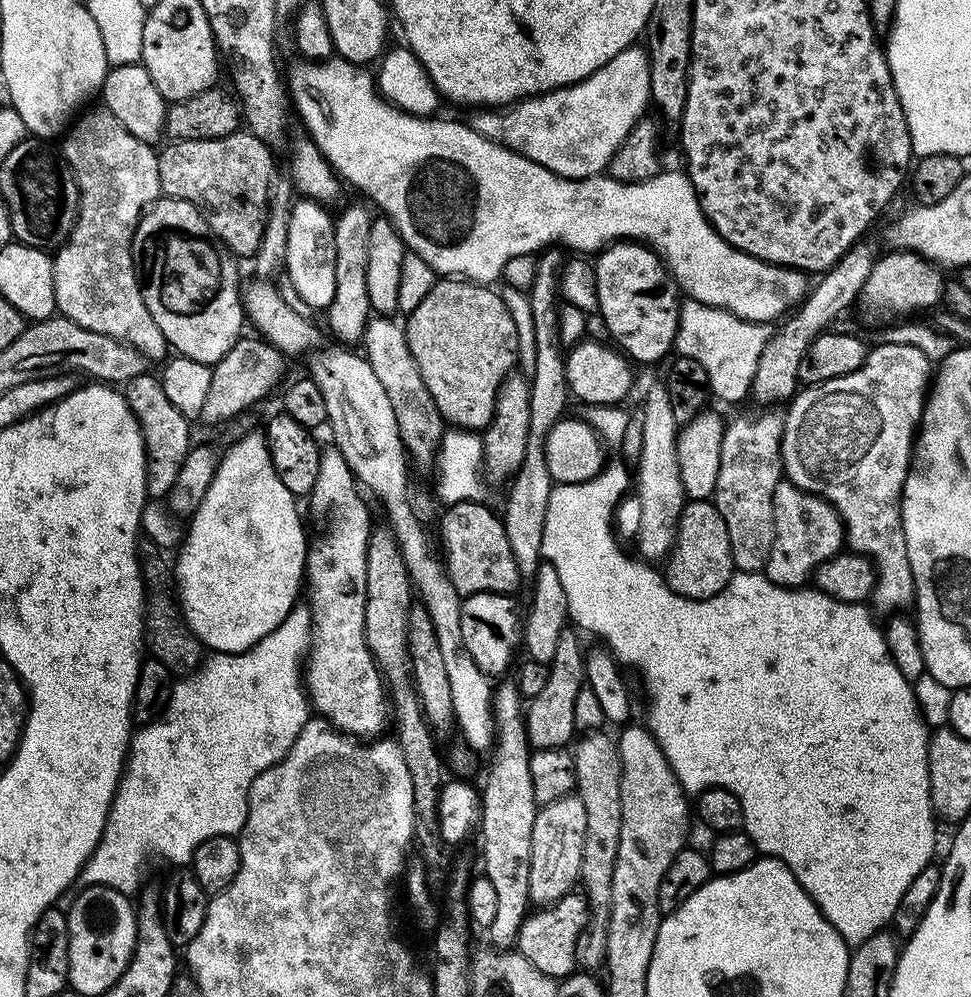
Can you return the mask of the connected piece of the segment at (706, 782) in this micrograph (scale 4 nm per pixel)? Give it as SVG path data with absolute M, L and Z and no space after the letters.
M605 463L604 469L594 478L581 484L556 484L550 494L546 510L546 526L542 534L540 555L558 570L562 590L566 590L568 619L581 633L593 632L601 636L613 656L621 665L629 664L644 675L644 688L648 691L648 721L646 727L666 754L666 762L674 770L685 793L699 794L707 788L724 788L742 806L743 831L754 842L757 853L781 860L794 874L794 878L812 896L820 912L834 926L834 930L850 946L866 942L875 932L887 929L892 923L894 910L898 910L906 886L914 882L918 870L933 863L932 851L936 848L937 817L930 798L930 770L928 769L928 742L930 728L920 712L913 685L902 678L902 670L894 666L890 650L884 641L881 625L872 621L873 613L864 604L847 604L830 598L815 587L779 588L763 572L737 572L717 596L694 601L680 597L667 584L665 577L655 572L651 563L643 559L631 560L620 549L612 533L612 515L620 499L630 492L630 472L620 464Z

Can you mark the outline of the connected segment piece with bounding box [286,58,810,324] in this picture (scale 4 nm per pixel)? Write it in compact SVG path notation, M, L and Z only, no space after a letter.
M329 58L319 62L300 62L300 65L289 76L288 73L286 76L286 84L290 89L291 103L293 105L296 103L296 112L300 115L301 122L308 127L307 135L320 148L322 155L336 170L340 180L344 182L349 180L354 187L365 192L380 207L379 211L387 216L388 221L396 227L398 234L404 240L405 249L418 254L418 258L423 258L441 277L463 278L471 280L474 284L492 286L497 283L495 280L499 281L501 279L503 268L511 259L519 256L531 256L547 249L549 246L565 244L565 246L560 246L565 249L573 248L576 251L573 253L576 254L588 254L584 252L599 254L609 244L632 241L647 244L653 252L657 252L660 255L664 265L671 270L672 277L676 279L676 284L680 287L681 293L687 299L697 300L710 307L724 308L740 319L762 324L779 321L781 318L787 317L808 295L810 280L805 273L794 268L783 268L781 264L771 264L765 260L754 258L750 254L730 246L730 242L723 240L712 229L712 223L704 217L704 211L698 202L694 186L689 182L687 175L683 171L668 172L668 170L662 170L657 176L650 178L646 182L634 182L633 184L618 182L613 176L607 174L587 176L581 180L567 180L564 176L559 176L550 170L546 170L546 166L538 166L533 160L526 159L519 152L511 152L504 147L503 143L478 134L467 123L459 124L456 120L436 120L437 118L412 115L401 108L397 108L396 105L389 103L380 94L377 85L374 83L373 73L368 73L368 71L367 67L352 64L348 60L339 58Z

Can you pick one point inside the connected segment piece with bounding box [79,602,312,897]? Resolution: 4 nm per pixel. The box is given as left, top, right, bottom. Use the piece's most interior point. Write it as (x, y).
(188, 774)

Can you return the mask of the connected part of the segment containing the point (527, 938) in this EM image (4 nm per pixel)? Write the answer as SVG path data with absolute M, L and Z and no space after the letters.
M570 891L562 898L558 898L558 902L541 907L539 910L529 911L518 930L515 951L521 952L526 962L538 966L542 974L553 978L570 976L577 971L576 956L578 960L578 949L589 924L590 905L587 899L579 891Z

